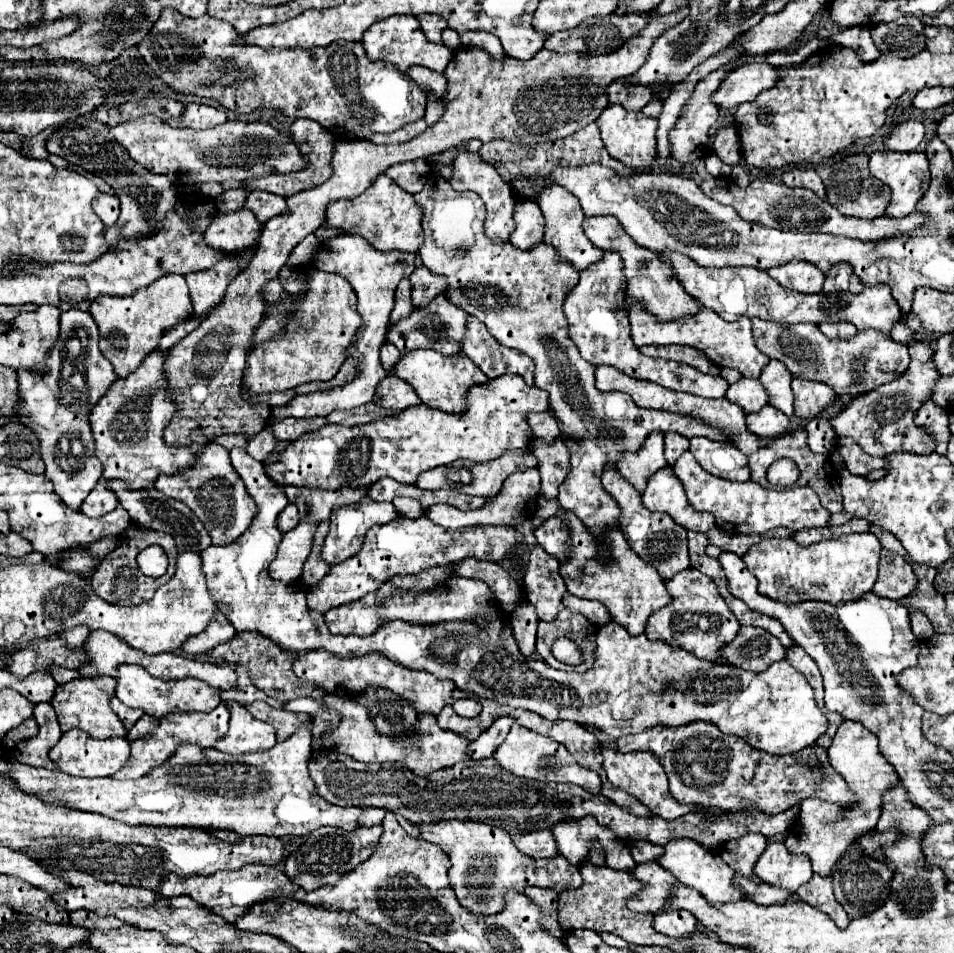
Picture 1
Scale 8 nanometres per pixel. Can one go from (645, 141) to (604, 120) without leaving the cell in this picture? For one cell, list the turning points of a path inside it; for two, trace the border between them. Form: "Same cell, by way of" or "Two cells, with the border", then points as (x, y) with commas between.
Same cell, by way of (624, 139)

